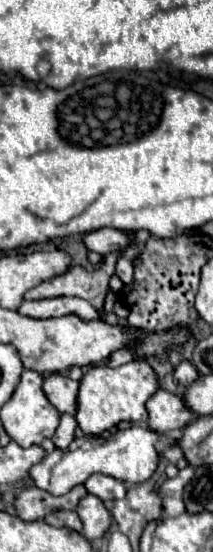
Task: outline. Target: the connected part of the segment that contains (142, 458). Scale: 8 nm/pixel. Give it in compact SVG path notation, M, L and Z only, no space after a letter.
M133 424L127 430L117 430L107 440L99 438L99 436L75 438L69 444L69 448L65 448L65 450L55 448L53 454L47 454L43 462L33 466L31 478L33 478L33 484L37 488L47 490L49 494L55 494L55 496L69 492L77 484L83 484L95 472L107 474L107 476L113 476L117 480L131 482L131 484L145 482L157 470L159 460L161 460L161 454L157 452L157 446L155 446L157 442L163 442L167 448L177 446L175 438L161 434L161 432L155 432L147 426L139 426L139 424Z

